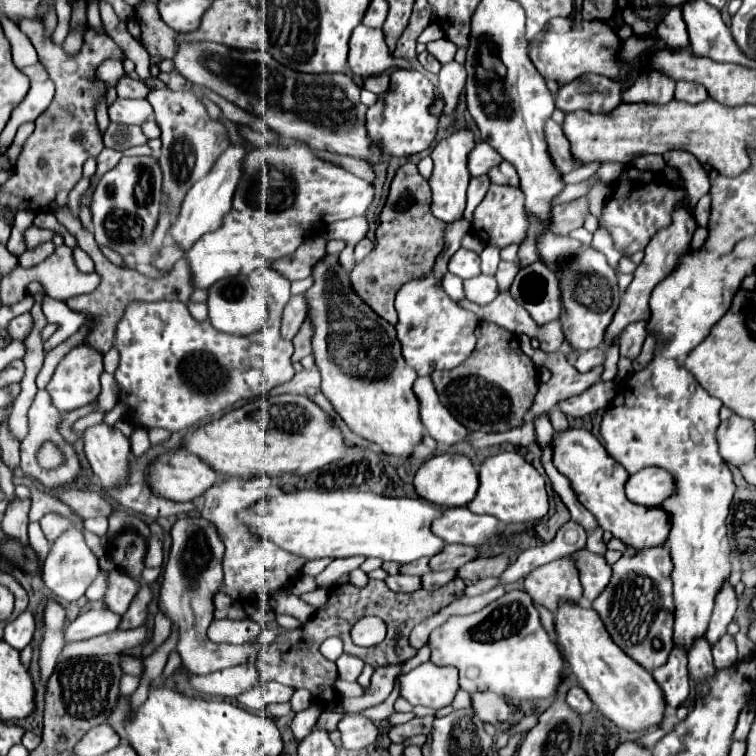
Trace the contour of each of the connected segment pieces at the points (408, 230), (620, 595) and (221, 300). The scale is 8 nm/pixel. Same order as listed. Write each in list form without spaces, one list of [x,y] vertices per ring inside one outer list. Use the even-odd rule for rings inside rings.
[[[414,163],[402,165],[392,183],[386,197],[386,203],[380,211],[380,225],[376,229],[376,247],[372,253],[358,263],[352,273],[354,291],[388,323],[396,323],[394,297],[396,291],[410,279],[424,275],[434,265],[434,259],[444,249],[444,231],[448,223],[436,219],[430,211],[432,193],[428,181],[420,175]]]
[[[628,547],[620,561],[612,565],[612,581],[608,583],[604,593],[592,603],[612,641],[650,673],[668,659],[668,651],[672,651],[674,647],[672,643],[674,603],[670,575],[672,561],[668,547],[652,549]]]
[[[244,275],[216,281],[208,289],[206,307],[208,307],[208,319],[210,319],[212,327],[216,327],[222,333],[232,333],[232,335],[252,335],[252,333],[260,331],[262,323],[268,315],[266,305],[254,297],[252,287]]]

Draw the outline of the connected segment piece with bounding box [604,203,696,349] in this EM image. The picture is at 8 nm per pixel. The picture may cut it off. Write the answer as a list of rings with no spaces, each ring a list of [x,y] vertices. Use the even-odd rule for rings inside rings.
[[[682,203],[676,211],[674,211],[674,223],[666,229],[660,229],[652,241],[648,243],[646,247],[646,255],[642,259],[642,263],[638,265],[636,273],[634,273],[634,281],[628,285],[628,289],[622,293],[620,297],[620,305],[612,317],[612,323],[608,325],[608,331],[606,331],[606,337],[604,337],[604,349],[608,349],[610,345],[618,343],[620,339],[620,331],[624,331],[624,327],[628,327],[630,323],[636,323],[636,321],[648,321],[650,319],[650,293],[654,291],[654,287],[666,279],[672,271],[676,271],[680,259],[684,255],[690,253],[690,241],[692,241],[692,235],[696,231],[696,221],[692,219],[692,215],[686,211],[686,203]]]

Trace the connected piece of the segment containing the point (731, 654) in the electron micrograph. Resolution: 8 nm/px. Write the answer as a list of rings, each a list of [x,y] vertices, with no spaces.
[[[732,635],[722,637],[716,643],[716,647],[712,647],[712,653],[714,653],[716,669],[726,669],[726,667],[730,667],[732,663],[738,661],[738,657],[736,657],[736,641],[734,641]]]

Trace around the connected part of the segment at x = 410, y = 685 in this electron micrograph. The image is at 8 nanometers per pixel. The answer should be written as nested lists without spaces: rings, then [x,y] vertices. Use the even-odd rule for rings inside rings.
[[[432,661],[418,665],[408,675],[398,677],[398,681],[402,687],[402,697],[406,697],[412,705],[424,705],[432,709],[452,705],[456,693],[460,691],[456,669],[440,667]]]

